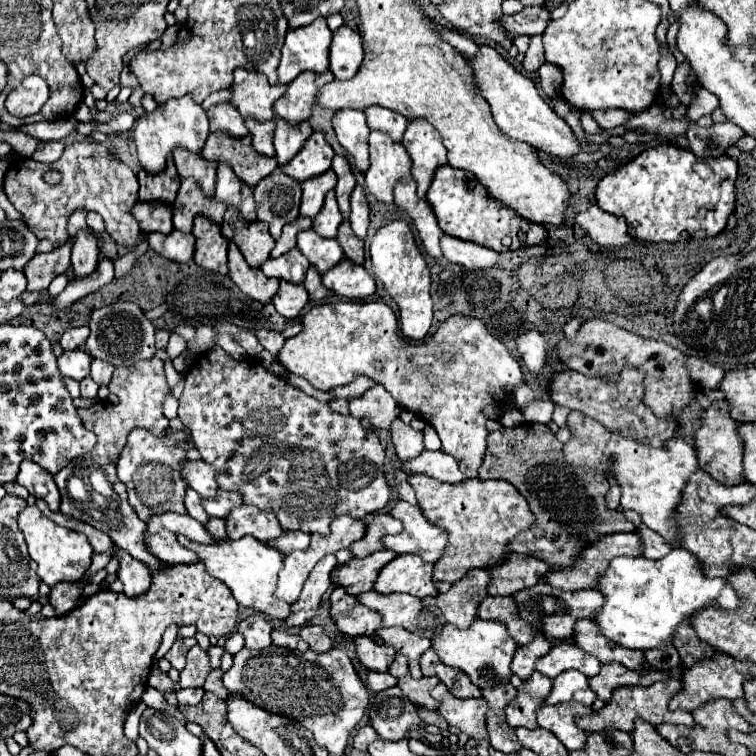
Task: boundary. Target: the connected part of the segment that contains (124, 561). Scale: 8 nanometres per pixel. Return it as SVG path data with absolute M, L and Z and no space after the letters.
M118 551L120 567L118 567L118 579L124 583L124 595L126 597L140 597L148 593L150 589L150 575L144 563L136 561L124 551Z

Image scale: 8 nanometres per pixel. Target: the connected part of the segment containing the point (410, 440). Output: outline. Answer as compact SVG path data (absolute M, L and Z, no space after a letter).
M394 419L390 427L390 435L396 447L396 455L402 463L416 459L424 451L424 435L422 431L412 429L410 425L402 423L402 419Z

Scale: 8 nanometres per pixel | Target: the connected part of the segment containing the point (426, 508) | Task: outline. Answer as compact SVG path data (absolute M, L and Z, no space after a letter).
M410 475L408 483L416 491L424 517L450 533L444 557L434 563L434 581L456 583L470 569L490 569L504 563L512 537L534 525L526 499L508 481L464 479L460 483L442 483L426 475Z

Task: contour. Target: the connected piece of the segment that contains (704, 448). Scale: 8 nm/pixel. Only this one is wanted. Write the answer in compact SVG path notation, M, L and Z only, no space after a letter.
M726 401L712 403L702 415L702 427L696 431L696 453L700 467L724 485L744 483L742 473L742 437L738 433L738 421L732 421L730 405Z

